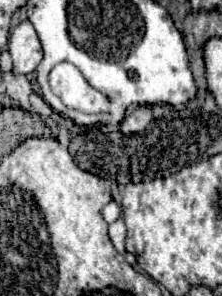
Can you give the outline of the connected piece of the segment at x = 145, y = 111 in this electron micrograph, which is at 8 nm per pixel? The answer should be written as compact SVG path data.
M138 107L128 117L122 119L120 127L122 127L122 133L140 133L148 127L150 121L152 121L152 109L150 107Z

